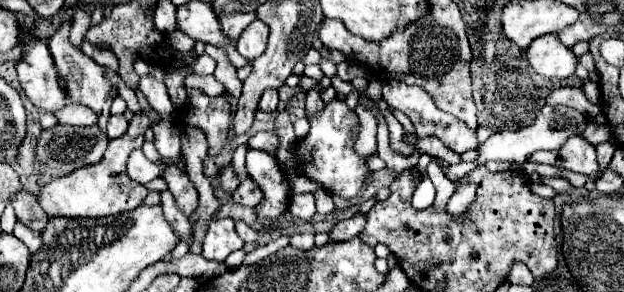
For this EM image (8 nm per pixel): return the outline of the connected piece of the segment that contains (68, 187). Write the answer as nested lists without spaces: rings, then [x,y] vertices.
[[[146,113],[134,115],[128,131],[118,139],[110,139],[104,157],[96,165],[88,165],[84,169],[76,169],[76,173],[70,173],[66,177],[52,179],[52,183],[48,183],[38,195],[40,207],[50,217],[104,217],[104,215],[118,215],[140,207],[148,195],[148,189],[132,181],[124,173],[124,165],[128,161],[128,155],[134,149],[142,147],[144,131],[148,127],[152,127],[152,119]]]

